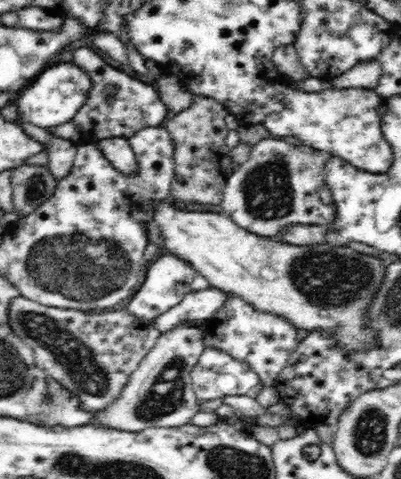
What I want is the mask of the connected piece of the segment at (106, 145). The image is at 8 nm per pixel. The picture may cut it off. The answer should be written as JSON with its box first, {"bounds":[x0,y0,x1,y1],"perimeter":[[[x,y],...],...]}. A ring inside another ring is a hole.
{"bounds":[96,137,139,176],"perimeter":[[[109,137],[98,140],[96,147],[110,162],[110,166],[124,176],[133,176],[139,170],[135,151],[126,137]]]}

